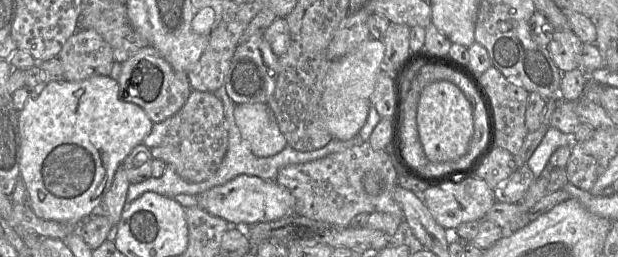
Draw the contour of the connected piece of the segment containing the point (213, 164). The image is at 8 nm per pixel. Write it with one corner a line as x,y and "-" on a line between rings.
192,90
183,107
171,117
171,125
161,145
151,148
153,158
173,167
185,181
198,183
219,169
228,147
222,101
212,92

